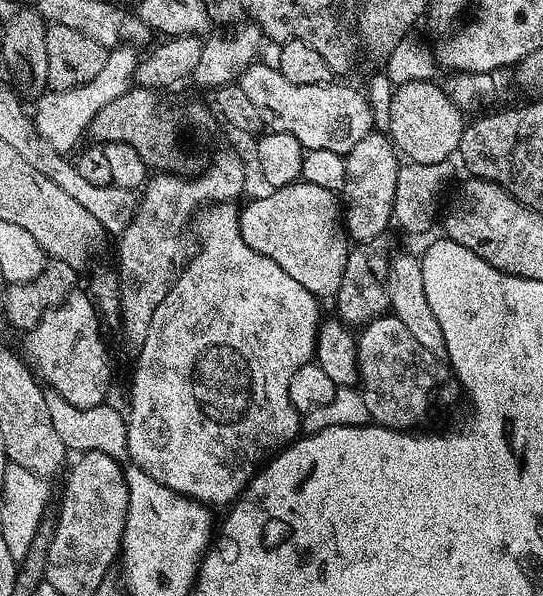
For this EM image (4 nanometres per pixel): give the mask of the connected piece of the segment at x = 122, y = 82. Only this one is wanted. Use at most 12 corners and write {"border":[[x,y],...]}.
{"border":[[132,47],[106,54],[87,85],[52,89],[31,115],[51,149],[69,153],[103,105],[134,86]]}

